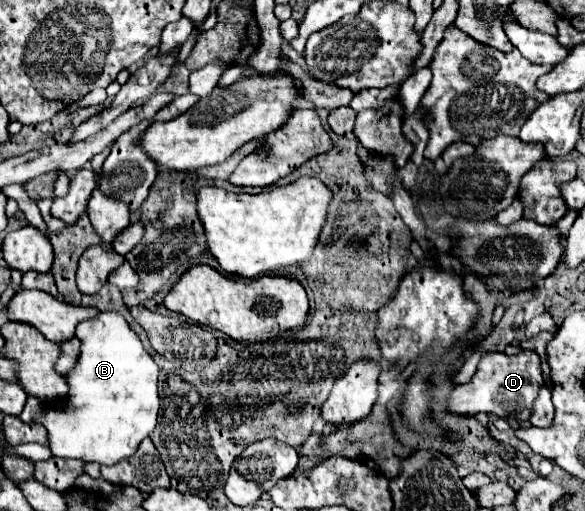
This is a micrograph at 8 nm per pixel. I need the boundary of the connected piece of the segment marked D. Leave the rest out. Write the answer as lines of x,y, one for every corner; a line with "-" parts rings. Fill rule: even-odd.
492,352
480,360
478,370
468,384
454,388
454,392
446,400
446,410
450,414
464,416
484,412
506,420
528,420
530,406
542,386
546,386
546,382
542,378
540,358
536,352
520,352
514,356

